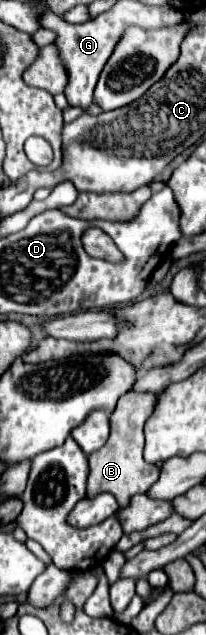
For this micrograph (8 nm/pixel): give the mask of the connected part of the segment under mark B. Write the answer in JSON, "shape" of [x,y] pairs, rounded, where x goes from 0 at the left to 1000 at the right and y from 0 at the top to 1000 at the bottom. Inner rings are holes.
{"shape":[[[612,617],[583,624],[563,646],[534,652],[534,690],[524,696],[456,715],[427,718],[437,750],[427,750],[427,778],[466,781],[476,775],[534,775],[563,781],[583,800],[631,797],[631,784],[650,778],[709,778],[718,769],[767,756],[777,737],[757,731],[718,731],[689,721],[699,706],[699,665],[748,649],[777,620],[757,617]]]}

